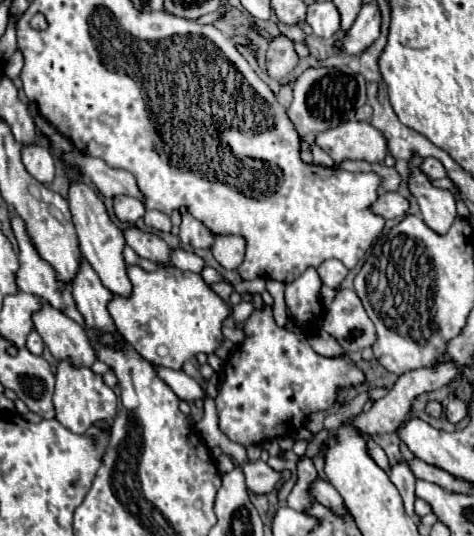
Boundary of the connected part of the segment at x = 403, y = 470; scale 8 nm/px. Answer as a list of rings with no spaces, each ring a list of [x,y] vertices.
[[[401,460],[399,464],[395,464],[389,472],[389,478],[391,482],[397,486],[403,502],[405,502],[405,510],[409,516],[415,518],[415,512],[413,512],[413,502],[415,502],[415,476],[413,472],[409,472],[409,464],[405,460]]]

